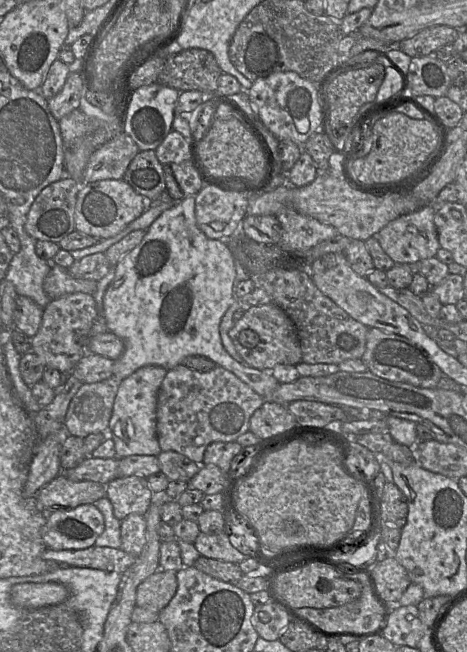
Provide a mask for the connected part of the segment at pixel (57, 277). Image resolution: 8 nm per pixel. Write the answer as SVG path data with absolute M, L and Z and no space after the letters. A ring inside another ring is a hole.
M55 265L44 278L43 289L51 300L75 292L94 293L98 281L74 278L67 269Z

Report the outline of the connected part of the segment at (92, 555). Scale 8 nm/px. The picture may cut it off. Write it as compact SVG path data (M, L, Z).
M91 546L81 550L46 549L42 558L55 561L61 566L99 569L123 574L136 561L136 557L122 549Z

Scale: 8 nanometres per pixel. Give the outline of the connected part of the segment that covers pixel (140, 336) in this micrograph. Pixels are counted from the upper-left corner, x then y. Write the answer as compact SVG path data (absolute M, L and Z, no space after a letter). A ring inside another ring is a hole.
M188 196L164 211L146 230L142 241L116 264L114 278L103 297L103 307L107 329L123 341L124 351L114 360L110 378L119 384L141 367L156 365L169 370L181 364L187 356L201 355L232 372L261 397L270 396L280 385L271 371L258 370L236 361L222 345L219 326L234 301L235 259L225 241L210 239L199 229L195 200L195 196Z

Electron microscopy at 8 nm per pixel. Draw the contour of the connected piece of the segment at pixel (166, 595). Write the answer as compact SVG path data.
M158 569L138 586L136 606L160 613L173 599L177 588L177 572Z

